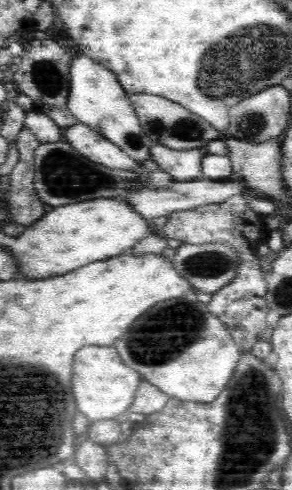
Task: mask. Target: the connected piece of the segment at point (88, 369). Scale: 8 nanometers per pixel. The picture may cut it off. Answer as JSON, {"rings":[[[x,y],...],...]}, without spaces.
{"rings":[[[83,345],[75,355],[72,371],[70,385],[75,407],[91,423],[101,419],[124,419],[133,403],[135,392],[143,381],[137,371],[123,362],[114,345]]]}

